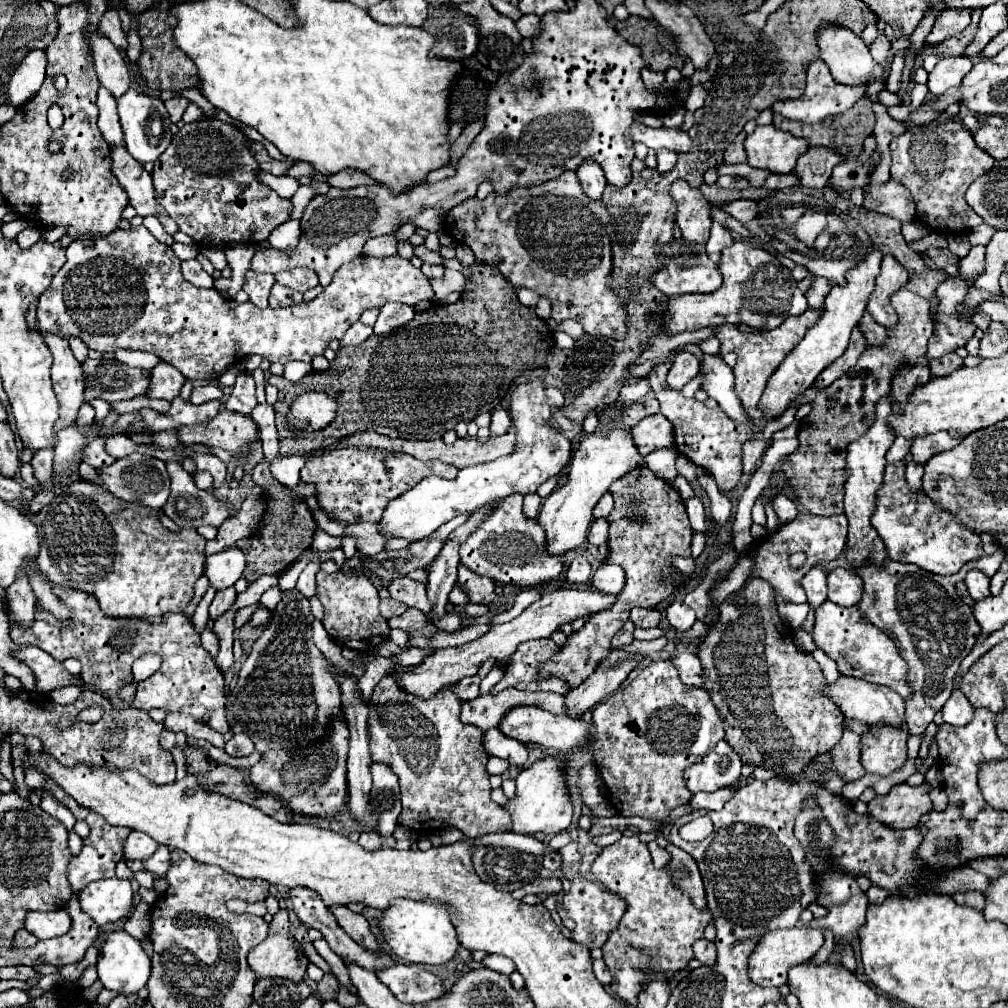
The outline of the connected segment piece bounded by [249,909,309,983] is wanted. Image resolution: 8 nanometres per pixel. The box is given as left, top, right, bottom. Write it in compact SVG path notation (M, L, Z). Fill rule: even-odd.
M279 909L269 925L267 939L249 953L251 971L257 975L257 979L279 977L301 983L305 979L307 963L309 959L301 949L297 949L297 943L289 933L287 909Z

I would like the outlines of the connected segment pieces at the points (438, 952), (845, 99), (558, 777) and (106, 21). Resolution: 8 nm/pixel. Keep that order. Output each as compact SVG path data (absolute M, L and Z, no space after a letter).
M397 899L383 913L379 927L391 951L405 959L407 963L425 963L425 965L443 965L451 961L459 949L455 935L455 925L451 923L453 907L433 901L415 901L415 899Z
M813 61L807 69L807 87L803 97L799 99L789 99L789 101L777 101L771 111L779 113L787 119L793 121L803 121L803 123L817 123L823 121L829 115L839 115L843 111L847 111L847 107L853 107L855 101L859 101L861 97L865 97L867 85L857 85L857 87L849 87L849 85L841 85L831 77L829 67L823 61Z
M561 755L557 757L545 757L543 761L533 763L531 767L523 769L519 773L517 781L517 795L507 801L507 813L511 815L511 831L521 835L535 837L537 833L543 833L547 837L553 837L561 831L565 831L571 825L571 801L565 791L563 771L561 771Z
M109 9L103 19L99 21L97 25L99 33L107 35L111 39L111 43L115 43L115 47L119 49L127 49L129 43L127 43L127 33L121 29L121 21L119 21L119 15L117 15L117 9Z

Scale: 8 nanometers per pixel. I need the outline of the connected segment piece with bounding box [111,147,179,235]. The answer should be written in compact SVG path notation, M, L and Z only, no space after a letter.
M125 147L111 149L111 161L113 161L113 167L111 167L113 175L119 179L119 185L125 189L129 203L135 207L137 215L159 217L163 228L170 235L179 231L178 225L173 223L163 207L159 207L159 203L155 201L153 181L151 181L151 175L143 169L143 165L131 159Z

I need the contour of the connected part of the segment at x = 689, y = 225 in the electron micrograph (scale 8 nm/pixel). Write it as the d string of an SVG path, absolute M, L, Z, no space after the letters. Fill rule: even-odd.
M683 179L673 183L671 195L677 201L677 225L683 233L683 239L705 245L711 227L709 201L701 195L701 191L691 189Z

